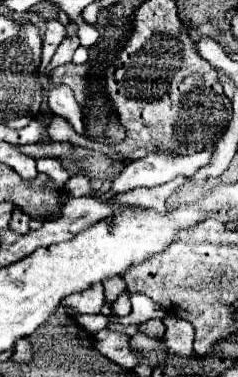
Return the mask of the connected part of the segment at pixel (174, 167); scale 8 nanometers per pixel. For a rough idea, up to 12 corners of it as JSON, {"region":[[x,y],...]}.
{"region":[[213,148],[193,156],[147,154],[129,162],[107,200],[133,188],[191,178],[209,162]]}

